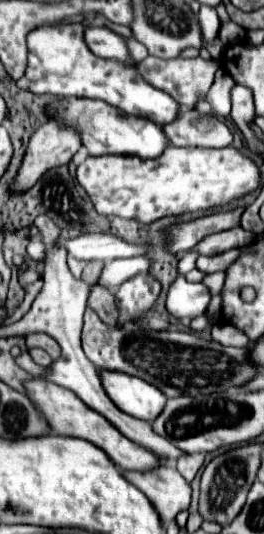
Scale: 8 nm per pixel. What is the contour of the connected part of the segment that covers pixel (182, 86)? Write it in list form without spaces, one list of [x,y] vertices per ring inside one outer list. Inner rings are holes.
[[[147,57],[137,65],[137,71],[141,73],[141,77],[151,83],[153,87],[169,93],[179,105],[181,109],[191,109],[197,107],[197,103],[207,95],[211,83],[213,83],[213,75],[215,75],[215,59],[159,59],[159,57]]]

